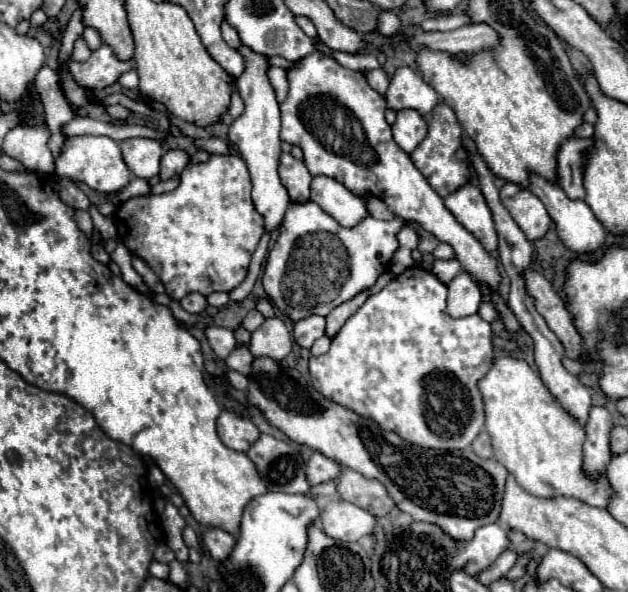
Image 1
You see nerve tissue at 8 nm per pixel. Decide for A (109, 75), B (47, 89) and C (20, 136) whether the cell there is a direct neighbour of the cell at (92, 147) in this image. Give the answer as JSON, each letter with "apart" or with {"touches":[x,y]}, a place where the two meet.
{"A":"apart","B":{"touches":[62,147]},"C":{"touches":[54,165]}}

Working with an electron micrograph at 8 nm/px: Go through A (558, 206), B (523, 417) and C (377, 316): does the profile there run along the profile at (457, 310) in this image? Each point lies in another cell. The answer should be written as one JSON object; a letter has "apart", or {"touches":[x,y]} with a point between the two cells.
{"A":"apart","B":"apart","C":{"touches":[446,308]}}

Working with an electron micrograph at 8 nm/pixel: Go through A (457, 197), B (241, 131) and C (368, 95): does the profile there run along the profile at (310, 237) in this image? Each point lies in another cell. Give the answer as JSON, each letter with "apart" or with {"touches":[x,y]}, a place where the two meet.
{"A":"apart","B":{"touches":[283,216]},"C":{"touches":[402,218]}}

